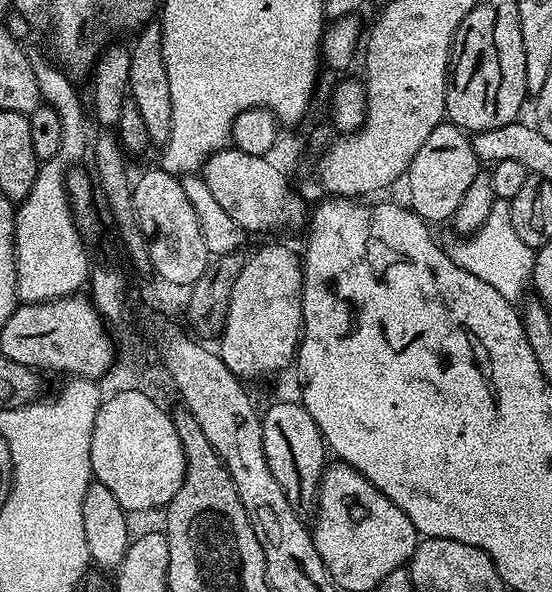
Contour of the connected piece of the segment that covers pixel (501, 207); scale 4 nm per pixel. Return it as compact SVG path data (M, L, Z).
M497 199L494 209L490 209L490 217L486 217L486 225L482 225L482 229L478 229L472 235L457 238L455 241L457 243L447 244L446 247L454 265L466 269L466 273L474 273L478 281L486 281L486 285L498 289L502 297L513 301L525 298L524 290L529 290L532 277L534 249L526 245L522 237L518 237L509 200Z

